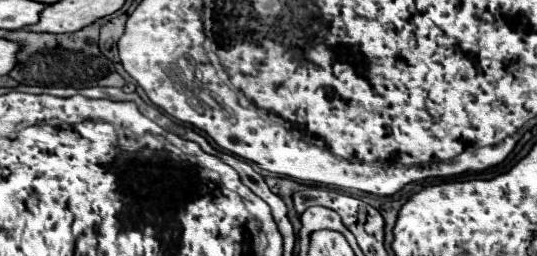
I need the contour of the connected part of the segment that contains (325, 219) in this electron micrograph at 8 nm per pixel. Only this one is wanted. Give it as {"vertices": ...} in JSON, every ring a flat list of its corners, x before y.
{"vertices":[[321,206,307,208,301,214,301,222,303,222,301,232,305,236,309,236,315,230,323,230,323,228,345,228,341,218,333,210,327,210,327,208,321,208]]}

